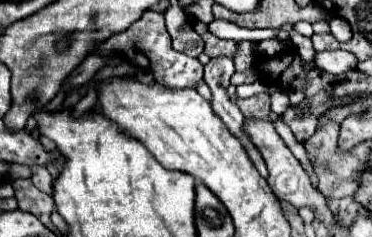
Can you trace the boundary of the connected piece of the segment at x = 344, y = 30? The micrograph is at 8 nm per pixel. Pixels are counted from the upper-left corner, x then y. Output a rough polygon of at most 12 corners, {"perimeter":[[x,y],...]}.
{"perimeter":[[332,17],[332,35],[338,41],[350,41],[352,31],[342,17]]}

